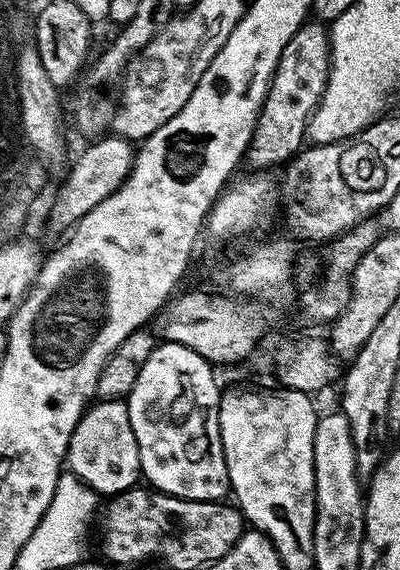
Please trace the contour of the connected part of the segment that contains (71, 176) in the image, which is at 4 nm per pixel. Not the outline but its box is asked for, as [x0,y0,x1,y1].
[50,133,136,232]

